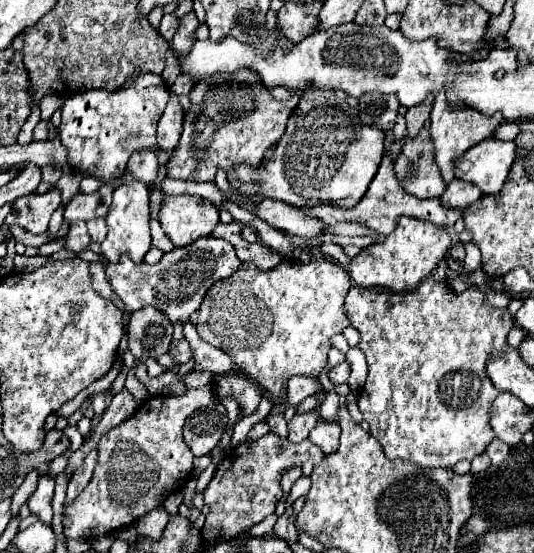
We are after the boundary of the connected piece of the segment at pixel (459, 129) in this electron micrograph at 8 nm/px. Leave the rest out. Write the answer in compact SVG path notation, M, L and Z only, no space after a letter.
M444 89L436 95L430 113L430 137L434 143L434 161L438 163L446 183L454 179L456 161L464 155L464 151L490 137L500 127L500 123L502 123L500 113L486 117L482 113L476 113L476 109L452 109L452 105L448 105Z

